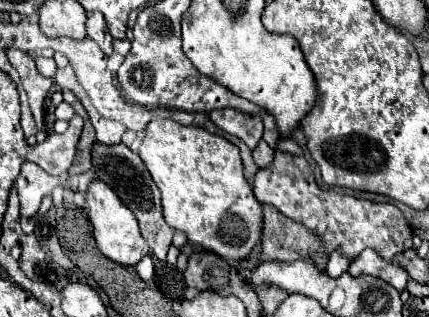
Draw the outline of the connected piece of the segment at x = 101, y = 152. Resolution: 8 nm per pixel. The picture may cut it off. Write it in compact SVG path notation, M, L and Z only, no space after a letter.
M118 143L118 145L94 145L94 153L92 153L92 161L94 161L94 169L98 173L98 179L102 179L106 185L110 185L116 195L124 201L124 205L130 207L130 211L136 215L138 223L140 223L140 233L146 239L150 251L164 263L166 261L166 253L172 245L172 227L164 221L162 215L162 203L160 203L160 191L156 187L156 183L152 181L150 173L146 171L142 159L138 157L138 153L130 151L126 145Z

